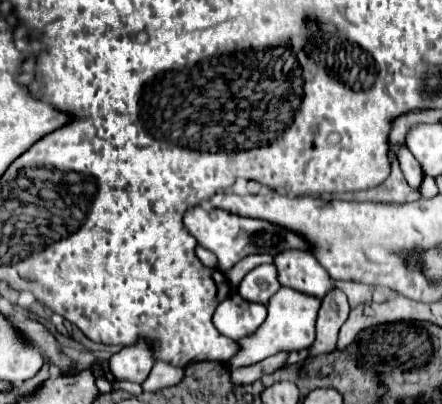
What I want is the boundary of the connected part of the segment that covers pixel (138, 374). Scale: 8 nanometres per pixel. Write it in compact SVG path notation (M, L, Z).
M140 340L136 346L126 346L120 352L116 352L108 360L108 368L112 370L114 382L130 380L130 382L142 384L154 364L152 354L148 350L150 350L148 344Z

